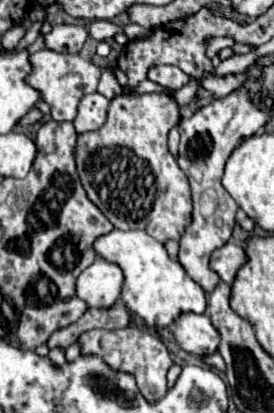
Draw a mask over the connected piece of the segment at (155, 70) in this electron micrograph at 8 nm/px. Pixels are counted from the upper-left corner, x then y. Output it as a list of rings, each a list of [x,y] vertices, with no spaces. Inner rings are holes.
[[[158,65],[158,67],[152,67],[150,73],[148,73],[148,79],[154,81],[154,83],[160,83],[160,85],[172,89],[172,91],[184,87],[190,81],[190,77],[182,69],[174,67],[174,65]]]

